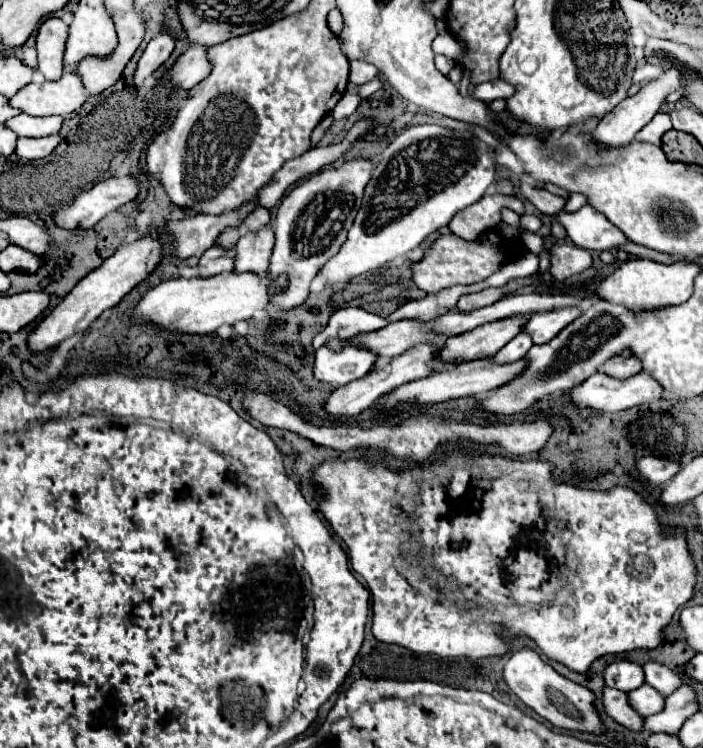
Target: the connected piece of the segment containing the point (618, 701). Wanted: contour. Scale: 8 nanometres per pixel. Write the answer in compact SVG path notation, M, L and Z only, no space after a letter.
M605 688L603 690L603 706L605 706L605 712L613 720L617 720L621 726L635 730L635 732L643 732L645 718L641 718L641 714L631 708L631 704L627 700L627 692Z

